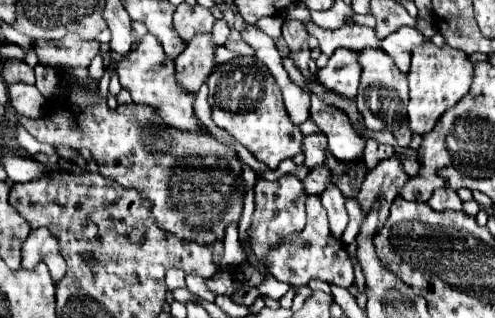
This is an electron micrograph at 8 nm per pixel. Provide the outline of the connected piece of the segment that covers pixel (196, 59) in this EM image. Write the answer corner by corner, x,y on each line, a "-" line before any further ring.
194,35
186,49
176,59
178,83
188,91
198,91
200,85
216,67
216,45
210,35

